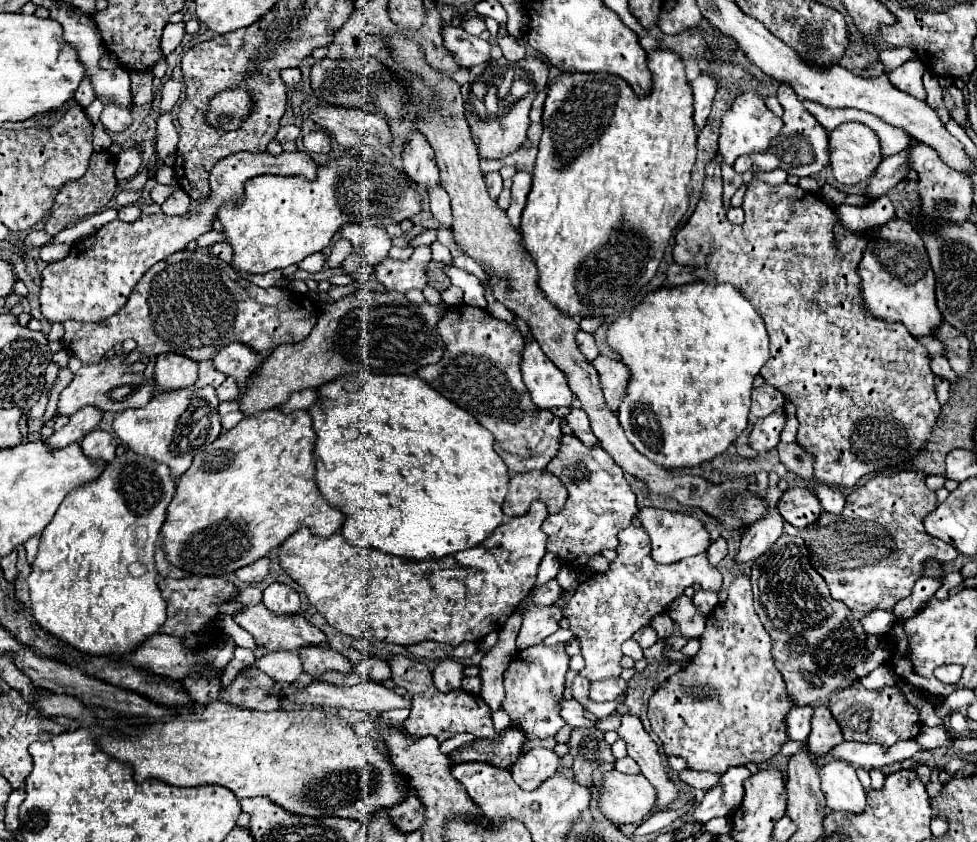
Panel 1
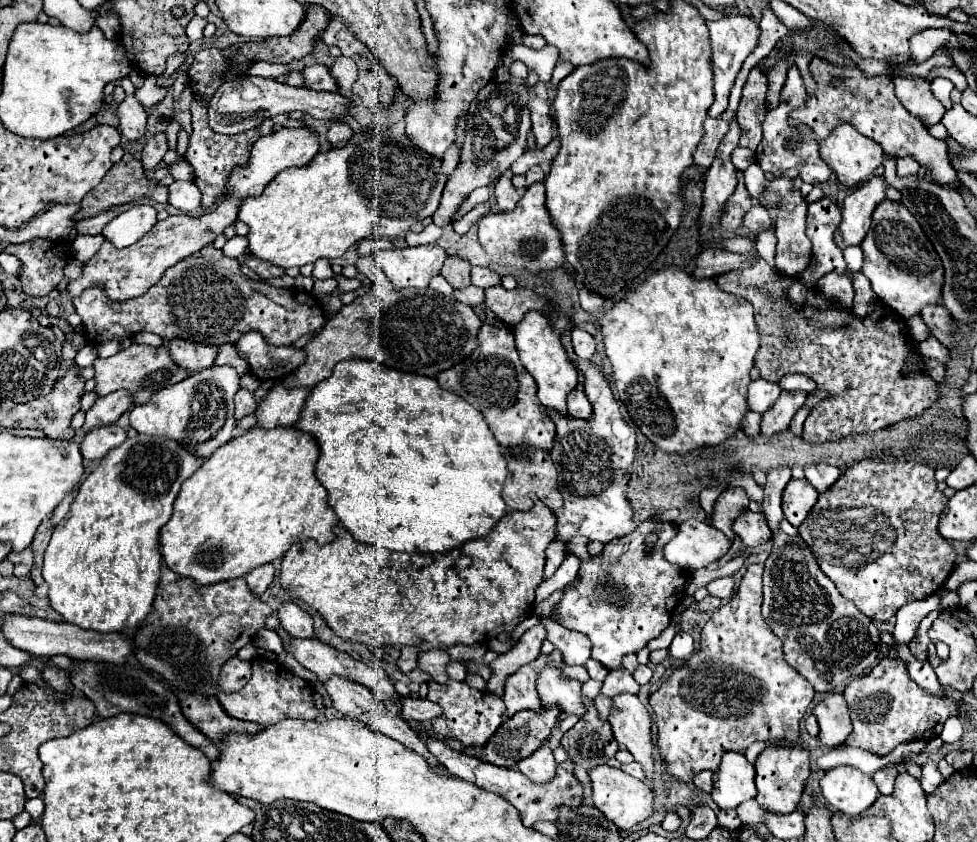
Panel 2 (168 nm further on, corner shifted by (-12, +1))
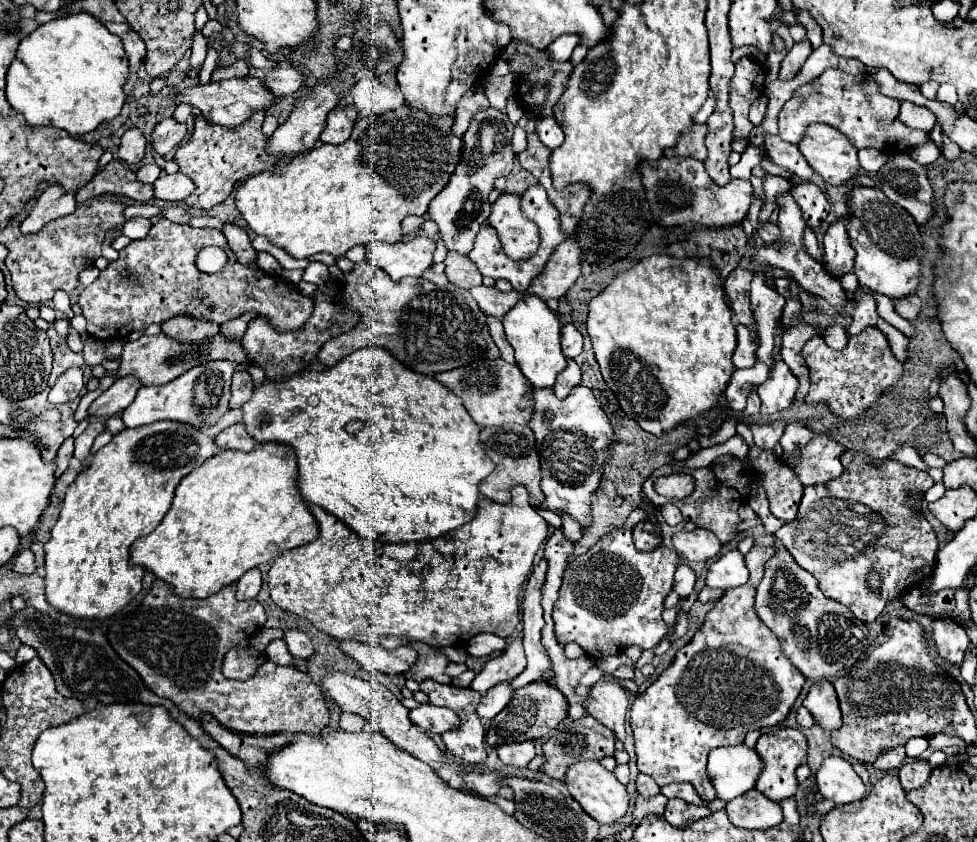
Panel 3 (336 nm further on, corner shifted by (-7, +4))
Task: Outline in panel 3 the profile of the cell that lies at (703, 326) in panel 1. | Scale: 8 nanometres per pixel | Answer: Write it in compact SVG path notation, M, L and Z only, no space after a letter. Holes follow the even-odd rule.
M671 256L643 258L589 302L587 332L603 380L613 390L621 408L645 432L655 436L663 436L679 424L697 420L717 408L735 372L731 358L737 348L737 328L725 300L723 284L707 260L673 260Z

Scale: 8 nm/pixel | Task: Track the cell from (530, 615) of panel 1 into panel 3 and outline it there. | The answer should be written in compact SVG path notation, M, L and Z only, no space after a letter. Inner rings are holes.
M517 638L499 656L491 658L483 666L483 670L471 682L471 688L481 694L487 694L487 690L497 686L499 682L511 680L517 674L521 674L525 670L525 666L527 666L527 658L525 658L525 650L523 650L523 640Z

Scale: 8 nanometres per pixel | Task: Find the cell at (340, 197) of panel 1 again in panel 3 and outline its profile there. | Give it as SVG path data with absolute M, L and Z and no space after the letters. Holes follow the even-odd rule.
M405 106L379 116L361 118L355 122L347 142L339 146L321 144L289 160L289 164L247 178L235 192L237 210L255 234L267 236L271 244L283 248L293 258L307 258L319 252L329 252L339 258L355 244L375 240L389 244L401 242L401 220L409 214L423 216L429 202L443 190L457 166L461 138L451 134L451 126L453 120L429 120L421 116L421 112L413 112Z

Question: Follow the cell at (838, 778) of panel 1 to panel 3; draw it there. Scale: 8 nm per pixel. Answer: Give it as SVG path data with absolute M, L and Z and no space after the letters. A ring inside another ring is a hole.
M841 756L823 760L817 770L817 788L825 800L833 800L835 804L851 804L867 794L867 788L853 766Z

